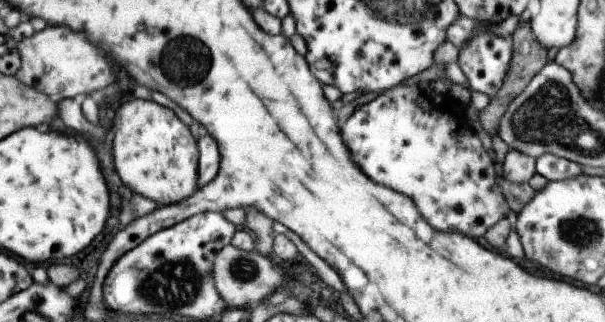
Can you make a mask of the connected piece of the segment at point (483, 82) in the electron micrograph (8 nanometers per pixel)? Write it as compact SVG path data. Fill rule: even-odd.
M479 28L467 38L463 46L457 47L457 50L457 64L469 84L469 90L475 93L482 92L484 96L493 98L501 88L503 78L509 68L512 56L511 41L495 36L493 32L489 32L489 28Z

